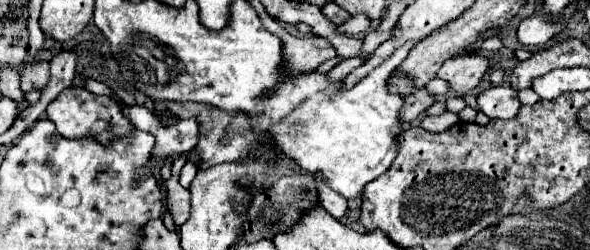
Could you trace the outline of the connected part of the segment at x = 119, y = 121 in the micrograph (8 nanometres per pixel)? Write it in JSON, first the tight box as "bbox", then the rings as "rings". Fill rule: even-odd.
{"bbox":[46,88,134,146],"rings":[[[84,88],[62,90],[58,98],[46,108],[46,114],[64,138],[96,138],[96,142],[104,142],[104,146],[128,136],[134,130],[132,122],[124,116],[122,106],[114,98],[94,96]]]}

